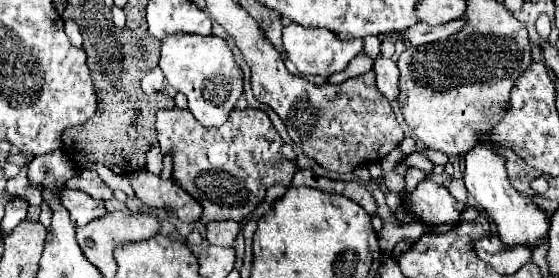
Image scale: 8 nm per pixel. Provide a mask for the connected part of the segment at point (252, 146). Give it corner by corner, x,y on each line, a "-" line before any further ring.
170,109
170,111
160,111
156,115
156,131
158,131
158,145
162,147
164,153
172,151
174,153
174,173
172,179
186,189
202,207
202,223
210,221
242,221
248,217
262,201
266,195
268,187
274,185
284,185
290,187
290,181
296,173
296,163
290,159
284,159
280,155
282,139
278,131
272,127
268,115
260,109
234,109
228,117
226,123
220,127
202,127
190,113
190,109

